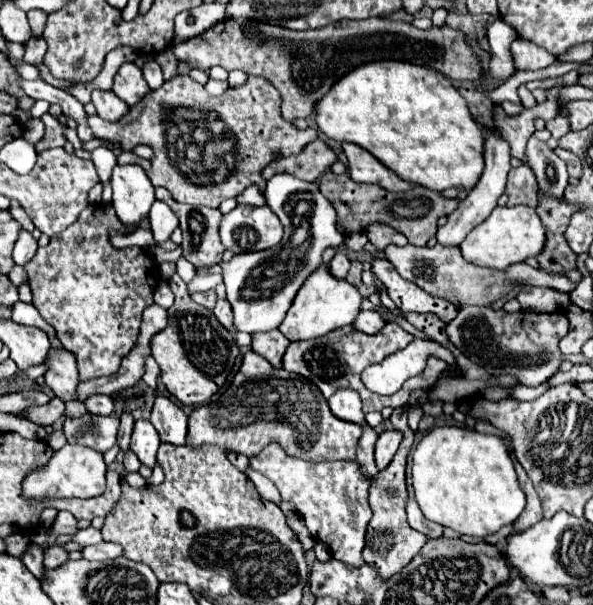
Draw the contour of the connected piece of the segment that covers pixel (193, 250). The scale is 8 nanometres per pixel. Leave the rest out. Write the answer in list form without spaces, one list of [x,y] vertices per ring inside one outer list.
[[[157,187],[155,195],[157,199],[165,201],[171,207],[171,211],[179,217],[183,231],[183,243],[181,243],[183,257],[191,261],[195,267],[217,265],[225,251],[217,235],[223,213],[219,209],[191,207],[185,203],[177,203],[173,195],[169,195],[169,191],[165,191],[163,187]]]

